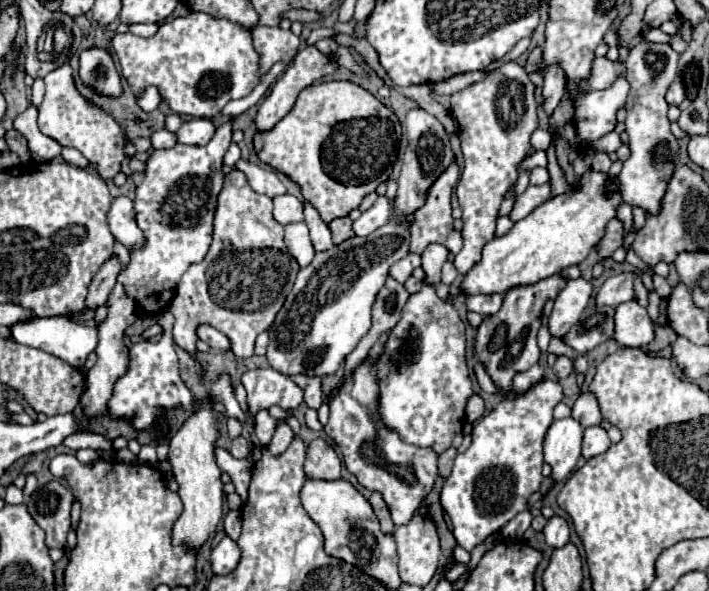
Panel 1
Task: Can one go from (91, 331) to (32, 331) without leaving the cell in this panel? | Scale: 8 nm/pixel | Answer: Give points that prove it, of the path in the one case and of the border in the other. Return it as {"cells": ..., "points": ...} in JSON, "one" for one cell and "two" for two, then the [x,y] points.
{"cells":"one","points":[[62,334]]}

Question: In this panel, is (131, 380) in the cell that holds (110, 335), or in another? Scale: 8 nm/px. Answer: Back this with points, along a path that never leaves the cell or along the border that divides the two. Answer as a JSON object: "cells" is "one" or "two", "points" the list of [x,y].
{"cells":"two","points":[[108,413],[107,402],[113,395],[115,382],[125,374],[128,368],[128,347]]}

